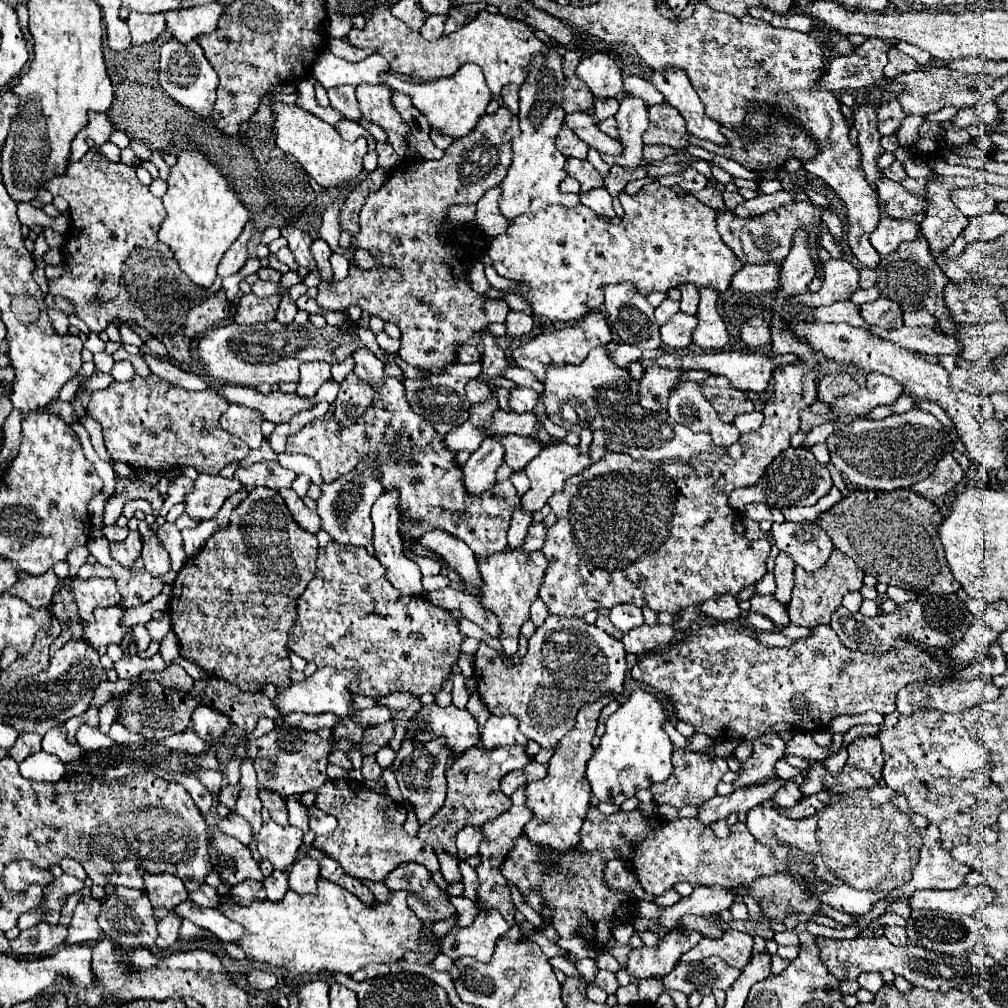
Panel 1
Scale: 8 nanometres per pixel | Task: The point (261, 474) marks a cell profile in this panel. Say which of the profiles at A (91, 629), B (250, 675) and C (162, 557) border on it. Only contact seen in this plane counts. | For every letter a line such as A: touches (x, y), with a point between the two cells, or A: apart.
A: apart
B: touches (266, 486)
C: apart

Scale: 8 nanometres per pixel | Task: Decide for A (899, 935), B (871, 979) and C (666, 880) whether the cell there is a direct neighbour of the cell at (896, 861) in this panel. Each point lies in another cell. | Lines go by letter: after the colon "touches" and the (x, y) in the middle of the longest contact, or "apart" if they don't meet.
A: apart
B: apart
C: touches (787, 848)

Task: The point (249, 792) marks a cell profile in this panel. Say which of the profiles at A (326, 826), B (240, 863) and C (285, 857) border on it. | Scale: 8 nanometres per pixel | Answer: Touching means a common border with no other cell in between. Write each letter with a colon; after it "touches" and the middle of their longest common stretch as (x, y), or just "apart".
A: apart
B: touches (251, 855)
C: touches (256, 843)

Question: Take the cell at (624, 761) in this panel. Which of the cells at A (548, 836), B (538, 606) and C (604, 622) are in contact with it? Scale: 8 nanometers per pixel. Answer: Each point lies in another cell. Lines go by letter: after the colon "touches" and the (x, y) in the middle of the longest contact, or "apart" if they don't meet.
A: touches (587, 778)
B: apart
C: apart

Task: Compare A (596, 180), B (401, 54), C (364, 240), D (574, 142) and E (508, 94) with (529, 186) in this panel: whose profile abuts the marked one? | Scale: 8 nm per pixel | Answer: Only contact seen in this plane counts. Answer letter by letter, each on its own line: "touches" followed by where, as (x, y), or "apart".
A: touches (566, 166)
B: touches (529, 62)
C: touches (511, 148)
D: touches (556, 143)
E: touches (518, 100)

